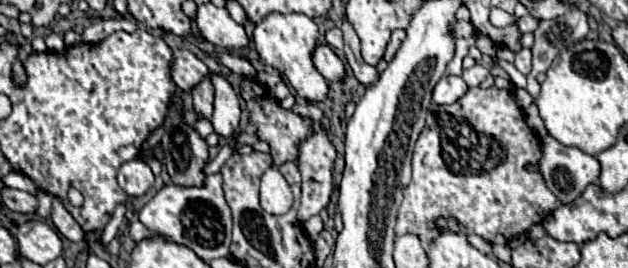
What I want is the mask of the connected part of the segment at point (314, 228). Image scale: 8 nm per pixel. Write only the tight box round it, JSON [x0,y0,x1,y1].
[303,215,323,246]

